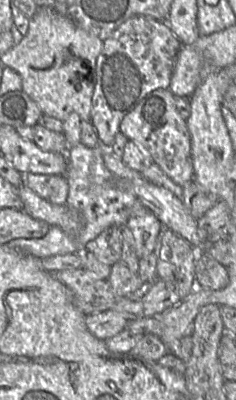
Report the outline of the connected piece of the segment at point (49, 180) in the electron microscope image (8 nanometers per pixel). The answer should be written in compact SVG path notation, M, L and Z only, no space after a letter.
M26 173L24 184L53 204L65 205L67 202L69 184L64 175Z

